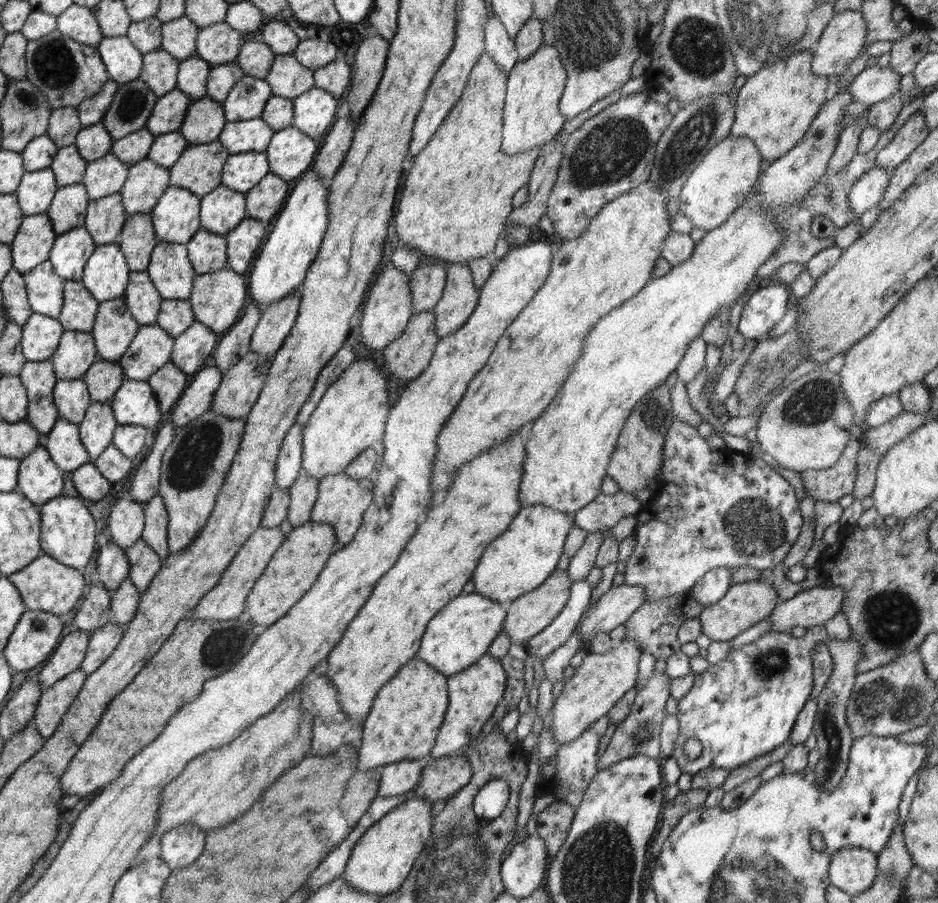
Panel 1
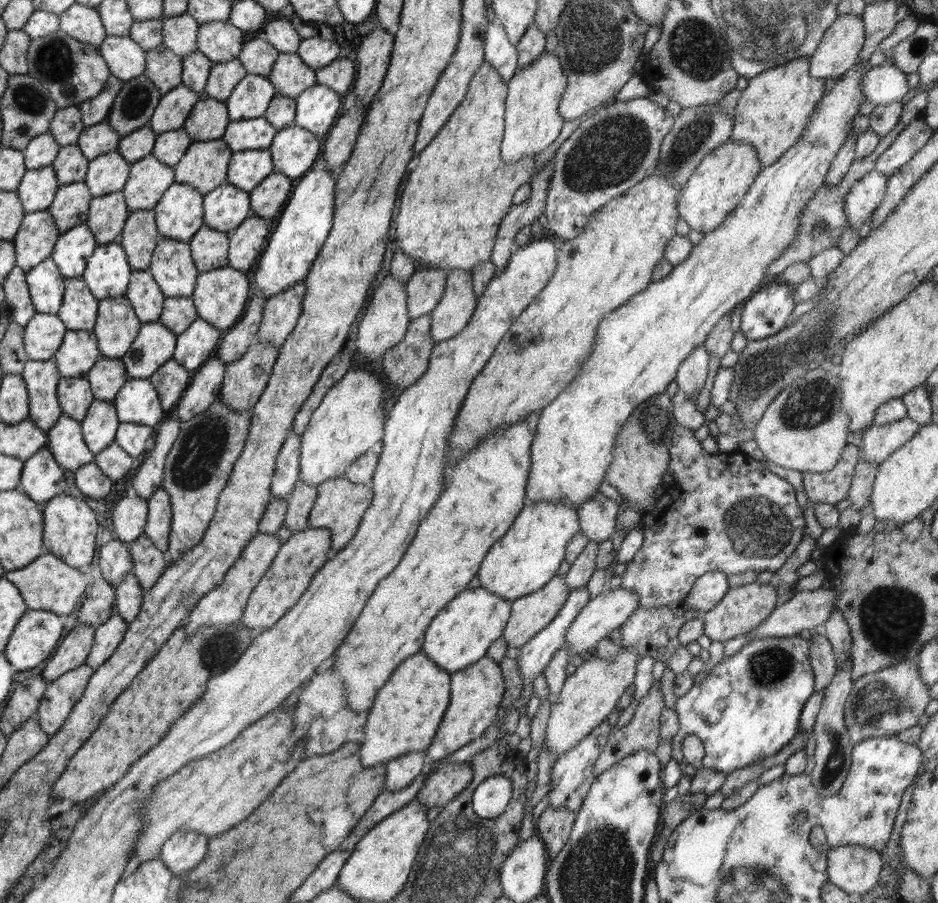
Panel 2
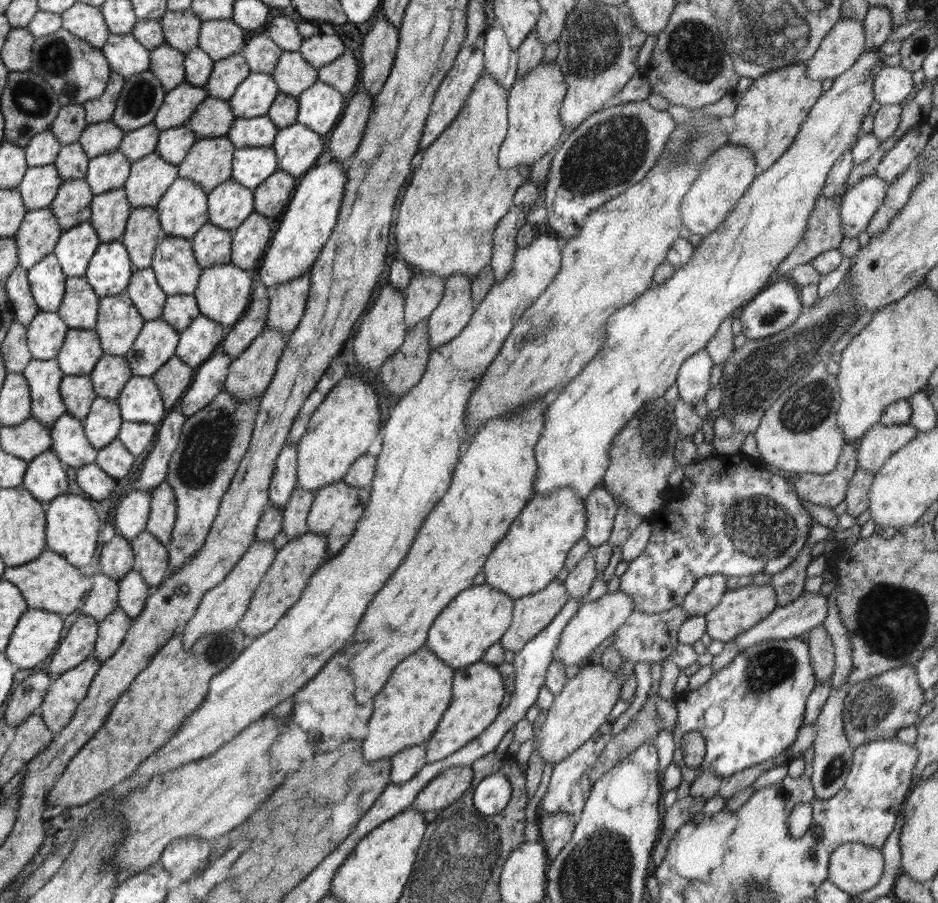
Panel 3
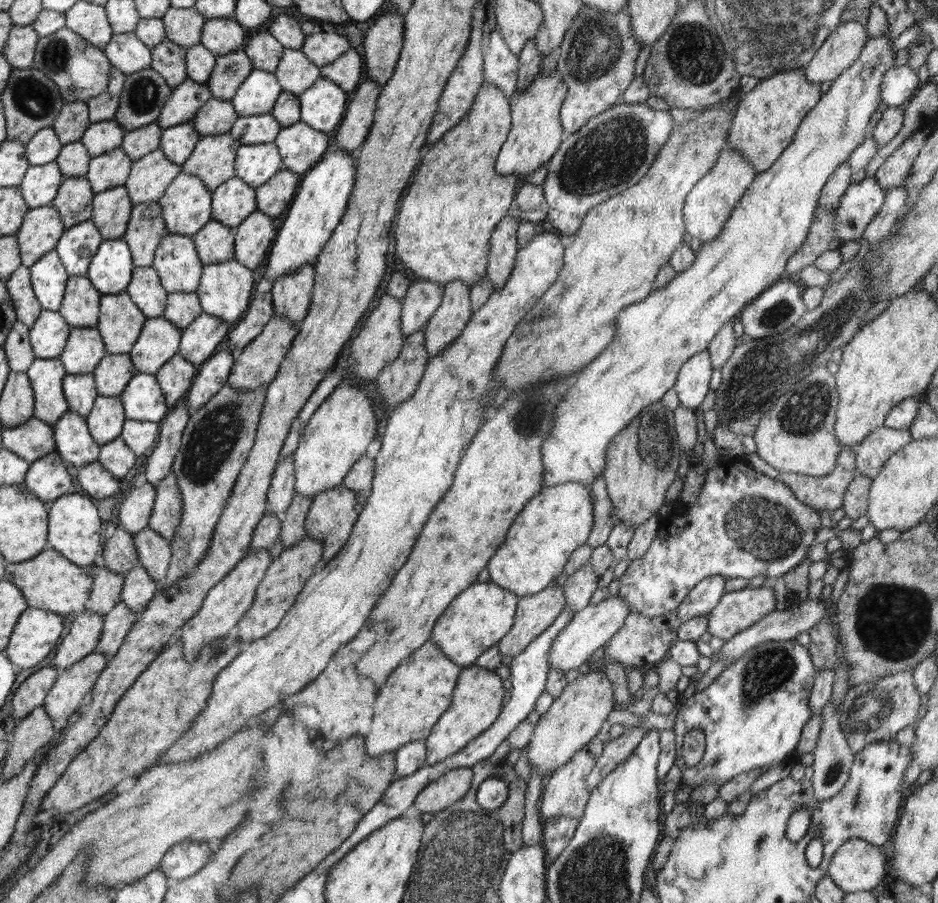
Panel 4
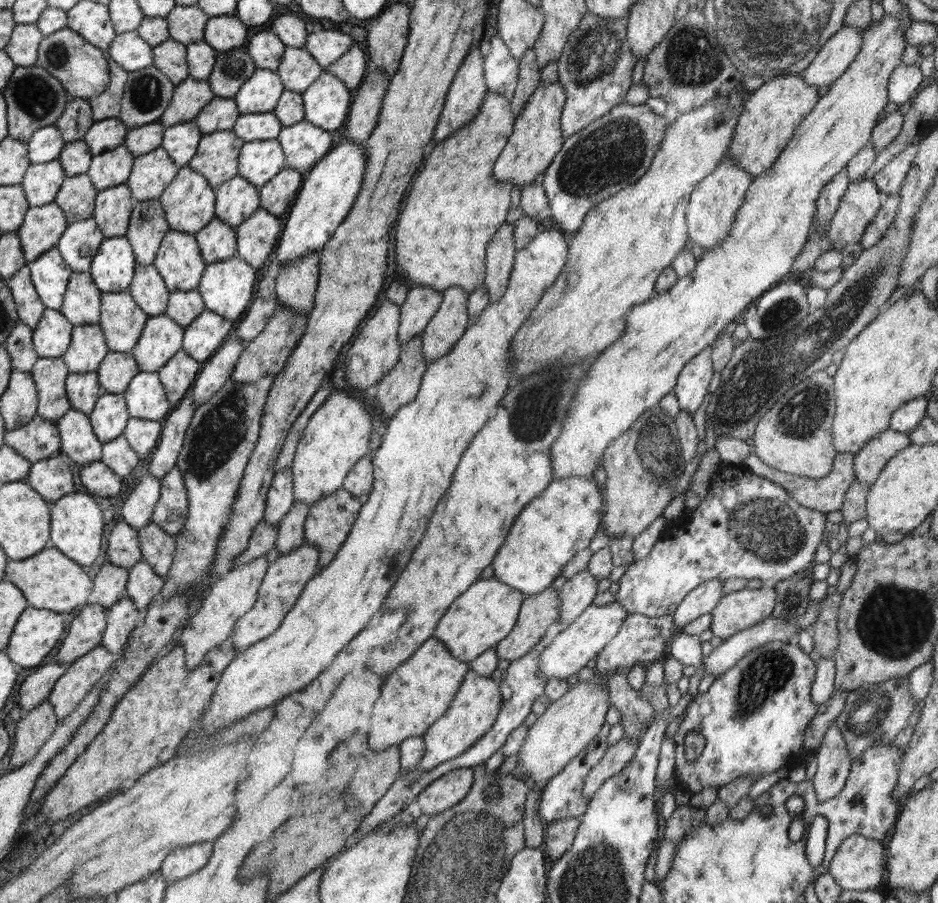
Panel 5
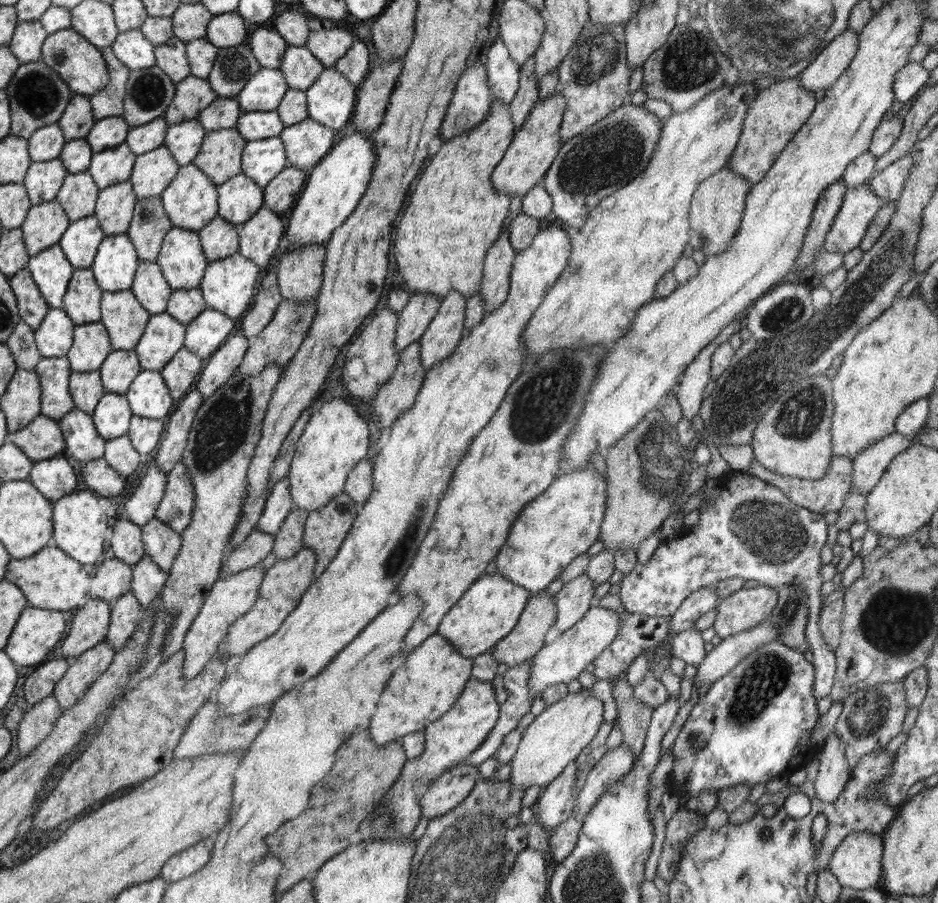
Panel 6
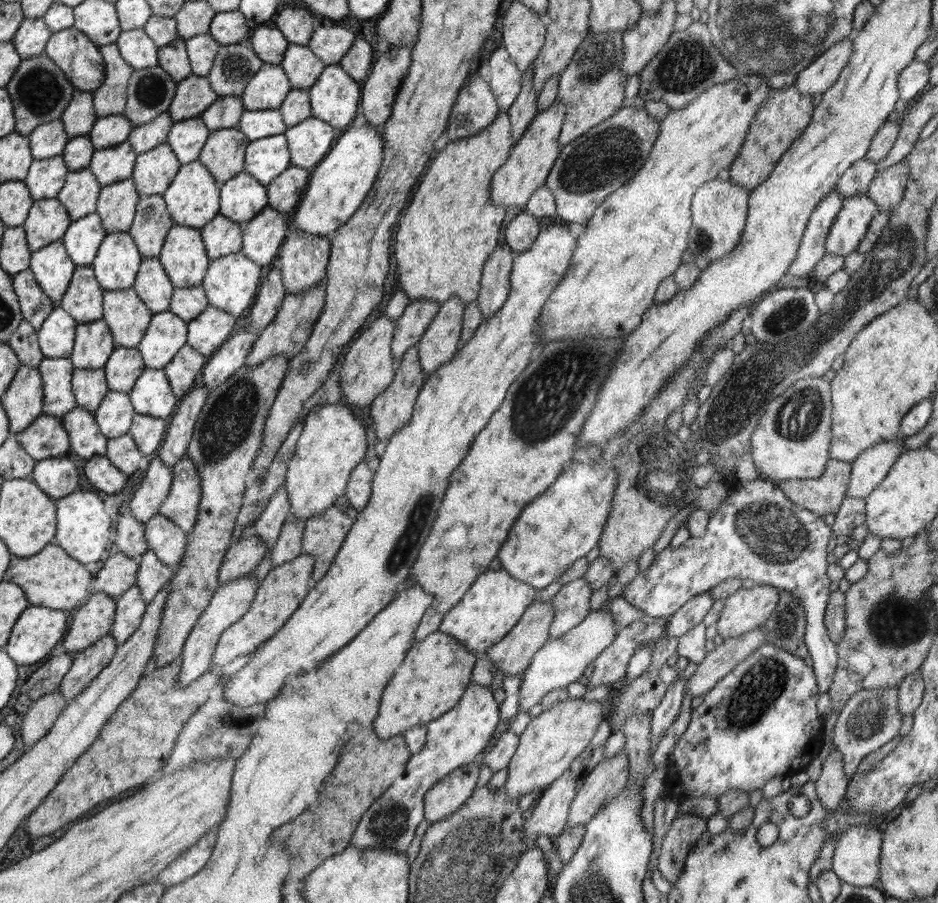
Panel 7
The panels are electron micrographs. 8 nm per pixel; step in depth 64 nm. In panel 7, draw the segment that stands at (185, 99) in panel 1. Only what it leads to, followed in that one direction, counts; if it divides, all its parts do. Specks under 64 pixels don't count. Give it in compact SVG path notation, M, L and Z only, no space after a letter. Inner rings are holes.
M189 75L177 84L168 113L174 122L200 116L218 96L206 77Z

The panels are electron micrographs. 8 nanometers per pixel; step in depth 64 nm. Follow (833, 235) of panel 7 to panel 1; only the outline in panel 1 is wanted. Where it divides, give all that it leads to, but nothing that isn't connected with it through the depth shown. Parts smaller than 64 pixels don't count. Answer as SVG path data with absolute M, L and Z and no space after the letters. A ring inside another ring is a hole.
M878 166L866 170L852 185L848 193L848 204L859 218L872 207L878 207L890 184L890 172Z

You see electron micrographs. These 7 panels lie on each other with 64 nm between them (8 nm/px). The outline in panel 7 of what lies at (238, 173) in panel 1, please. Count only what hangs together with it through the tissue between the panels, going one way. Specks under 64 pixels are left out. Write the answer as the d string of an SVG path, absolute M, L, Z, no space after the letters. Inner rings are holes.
M282 133L252 141L244 156L243 170L267 187L290 165L288 140Z

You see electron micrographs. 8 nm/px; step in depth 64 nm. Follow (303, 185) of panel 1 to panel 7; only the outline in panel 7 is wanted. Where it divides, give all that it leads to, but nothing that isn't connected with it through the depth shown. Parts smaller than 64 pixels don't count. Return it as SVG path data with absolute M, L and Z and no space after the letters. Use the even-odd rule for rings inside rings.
M367 122L360 127L348 126L346 132L340 133L331 151L311 171L308 188L300 206L296 207L296 229L331 237L336 228L344 226L360 208L366 194L372 190L384 160L385 141L381 128Z

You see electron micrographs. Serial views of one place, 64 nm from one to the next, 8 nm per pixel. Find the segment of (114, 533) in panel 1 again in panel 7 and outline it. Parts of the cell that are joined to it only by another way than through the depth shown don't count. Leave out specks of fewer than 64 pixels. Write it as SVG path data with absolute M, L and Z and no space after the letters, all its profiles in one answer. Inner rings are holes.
M157 455L148 458L146 466L146 476L130 500L132 515L142 524L159 513L174 481L172 469Z

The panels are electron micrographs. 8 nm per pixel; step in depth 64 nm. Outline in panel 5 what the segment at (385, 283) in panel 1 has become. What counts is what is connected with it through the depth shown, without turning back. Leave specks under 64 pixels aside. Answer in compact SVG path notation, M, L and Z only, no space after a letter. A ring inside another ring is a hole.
M384 300L382 305L374 312L374 316L366 322L360 330L360 334L346 354L347 366L345 375L352 388L356 390L368 390L380 382L384 374L388 374L399 360L401 345L398 340L400 324L400 307L392 304L390 300Z

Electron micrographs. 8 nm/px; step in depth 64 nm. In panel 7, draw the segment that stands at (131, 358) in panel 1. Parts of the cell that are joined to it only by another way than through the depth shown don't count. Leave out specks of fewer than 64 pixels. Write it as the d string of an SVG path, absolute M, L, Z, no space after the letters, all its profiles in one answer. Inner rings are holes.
M170 310L153 313L150 324L138 344L145 368L164 369L187 344L188 322Z

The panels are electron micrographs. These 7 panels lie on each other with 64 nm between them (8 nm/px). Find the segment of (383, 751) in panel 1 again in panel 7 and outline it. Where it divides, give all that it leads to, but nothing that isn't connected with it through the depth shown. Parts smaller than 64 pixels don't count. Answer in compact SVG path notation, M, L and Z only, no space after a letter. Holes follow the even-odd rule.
M440 630L416 642L402 666L396 670L394 678L388 682L382 700L380 700L380 716L374 720L374 731L380 739L404 734L416 725L427 725L447 710L454 708L466 687L472 682L472 671L477 660L464 643L456 637Z

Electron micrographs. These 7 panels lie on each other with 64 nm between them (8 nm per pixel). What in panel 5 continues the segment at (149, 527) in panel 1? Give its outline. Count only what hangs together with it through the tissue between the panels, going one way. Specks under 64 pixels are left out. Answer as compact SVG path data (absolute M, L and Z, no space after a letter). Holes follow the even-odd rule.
M176 465L162 477L161 482L161 496L153 511L151 521L171 535L176 535L184 529L186 519L188 519L188 490L184 477Z

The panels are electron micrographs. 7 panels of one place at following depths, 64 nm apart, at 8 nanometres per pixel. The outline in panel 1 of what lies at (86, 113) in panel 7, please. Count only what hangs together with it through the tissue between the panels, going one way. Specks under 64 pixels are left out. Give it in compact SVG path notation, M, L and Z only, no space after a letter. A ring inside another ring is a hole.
M76 107L57 108L51 112L47 136L58 148L71 146L75 144L82 127Z

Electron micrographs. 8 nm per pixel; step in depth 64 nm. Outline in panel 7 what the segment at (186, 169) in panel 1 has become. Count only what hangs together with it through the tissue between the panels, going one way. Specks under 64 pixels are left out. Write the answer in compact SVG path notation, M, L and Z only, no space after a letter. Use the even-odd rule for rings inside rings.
M237 127L218 129L208 136L198 161L210 169L210 173L218 183L225 183L243 170L244 156L250 144L251 141Z

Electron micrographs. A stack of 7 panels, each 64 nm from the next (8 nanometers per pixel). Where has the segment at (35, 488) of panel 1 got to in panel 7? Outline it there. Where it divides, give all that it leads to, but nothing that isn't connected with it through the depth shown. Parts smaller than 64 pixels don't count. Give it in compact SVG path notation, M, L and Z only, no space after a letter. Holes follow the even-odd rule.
M67 456L37 461L30 479L55 501L79 488L80 482L78 468Z

